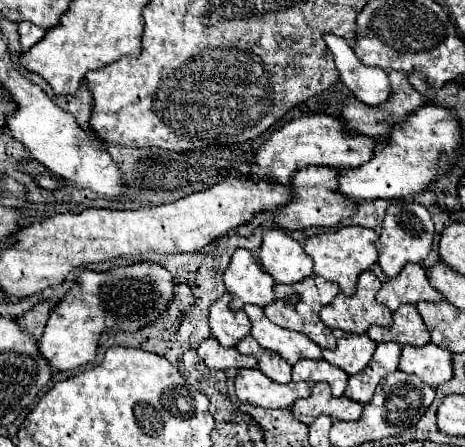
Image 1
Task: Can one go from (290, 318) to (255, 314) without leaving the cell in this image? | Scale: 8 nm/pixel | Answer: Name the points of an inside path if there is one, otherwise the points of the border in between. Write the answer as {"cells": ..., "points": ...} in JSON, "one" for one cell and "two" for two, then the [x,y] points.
{"cells":"two","points":[[263,309],[264,314],[274,324],[305,334],[312,342],[315,342],[323,349]]}

